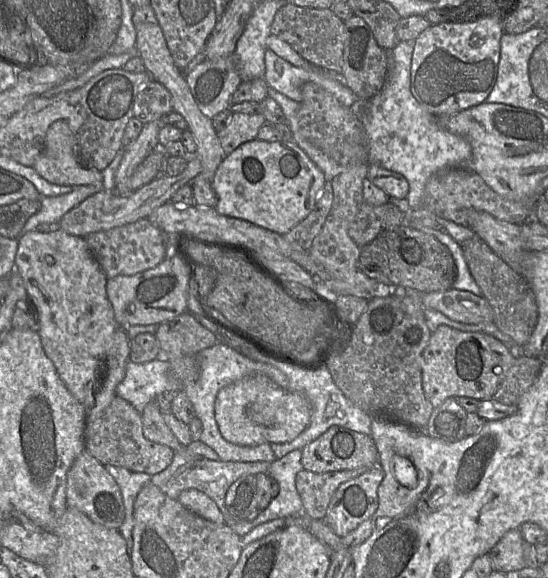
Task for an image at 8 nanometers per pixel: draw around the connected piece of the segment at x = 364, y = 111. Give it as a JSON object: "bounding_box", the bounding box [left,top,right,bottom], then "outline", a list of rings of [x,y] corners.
{"bounding_box":[350,40,475,244],"outline":[[[415,40],[399,42],[392,50],[392,67],[382,90],[369,100],[357,100],[350,109],[359,117],[368,136],[369,166],[377,164],[402,174],[409,184],[406,200],[411,216],[437,221],[441,230],[462,244],[475,235],[471,228],[424,210],[422,198],[428,180],[436,173],[450,168],[469,170],[472,148],[465,138],[441,127],[438,118],[425,110],[413,96],[411,64],[414,48]]]}

